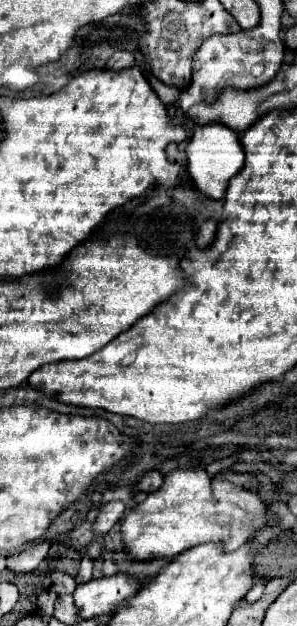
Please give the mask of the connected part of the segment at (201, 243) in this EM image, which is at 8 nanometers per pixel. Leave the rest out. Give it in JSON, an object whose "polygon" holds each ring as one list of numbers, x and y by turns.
{"polygon":[[206,220,202,226,200,226,200,232,196,236,196,244,200,250,204,250,216,236,216,220]]}

